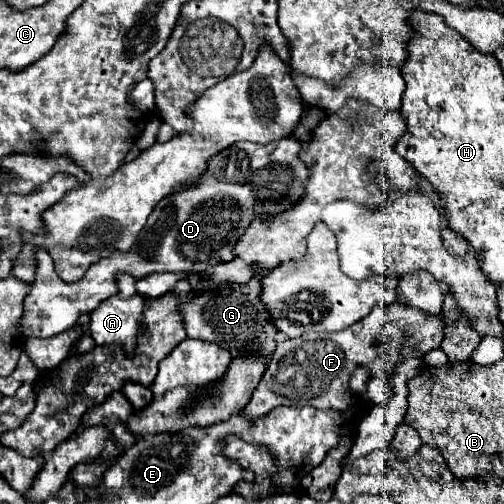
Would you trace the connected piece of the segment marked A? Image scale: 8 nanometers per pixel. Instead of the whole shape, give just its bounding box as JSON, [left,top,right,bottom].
[91,273,145,354]

